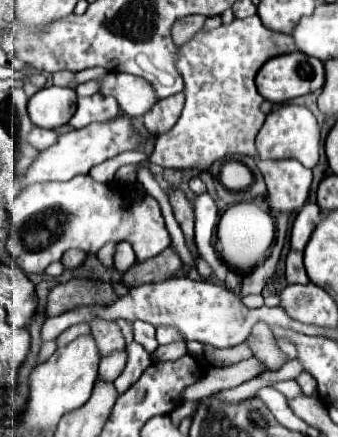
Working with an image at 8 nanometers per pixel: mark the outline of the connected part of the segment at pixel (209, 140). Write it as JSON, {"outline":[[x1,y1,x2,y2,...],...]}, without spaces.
{"outline":[[250,16,250,18,242,18,242,20,236,18,232,24,220,26,210,32,200,30,190,42,180,46,180,56,178,56,178,64,176,64,176,68,180,70,180,74,184,78,184,94,186,94,186,104,184,104,182,116,170,132,158,136,156,148,148,160,154,164,160,164,164,168,196,166,196,168,204,170,210,164,214,164,216,160,222,160,232,154,248,154,248,156,256,158,258,154,256,154,254,138,256,138,258,130,262,128,266,116,260,112,260,104,264,102,264,98,256,90,254,76,260,70,260,66,266,60,270,60,272,56,280,56,280,54,288,54,288,52,296,52,296,50,298,50,298,46,292,36,264,28,258,16]]}

